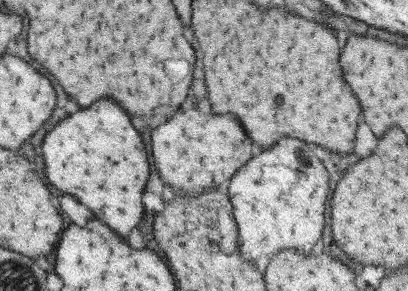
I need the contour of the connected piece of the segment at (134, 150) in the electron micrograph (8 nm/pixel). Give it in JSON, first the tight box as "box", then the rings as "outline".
{"box":[42,99,150,237],"outline":[[[100,99],[88,109],[62,119],[42,143],[46,179],[58,191],[74,195],[94,217],[106,223],[122,237],[128,237],[144,215],[142,193],[150,175],[150,163],[128,115],[118,103]]]}

